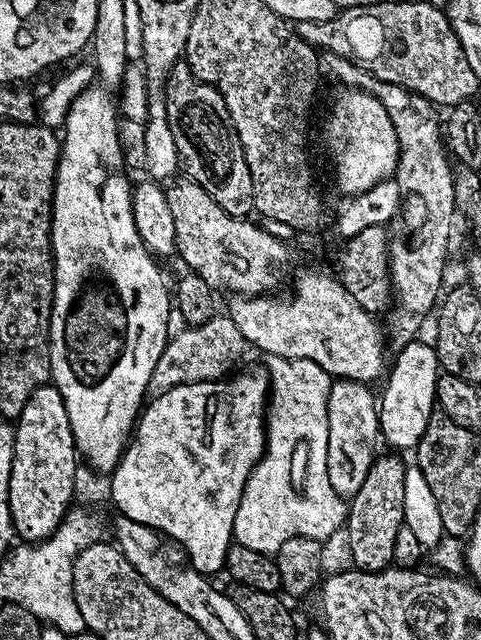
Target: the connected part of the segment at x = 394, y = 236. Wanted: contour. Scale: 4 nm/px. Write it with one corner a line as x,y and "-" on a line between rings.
335,55
329,59
330,72
338,76
342,86
371,92
380,106
388,110
388,118
392,118
398,135
396,179
402,191
402,207
388,232
390,287
396,297
388,312
388,336
395,340
395,345
401,346
419,335
422,319
435,311
443,291
442,275
446,272
446,255
450,252
446,239
450,236
450,219
456,216
454,172
444,143
444,128
440,116
438,120
439,109
420,94
378,80
353,59

